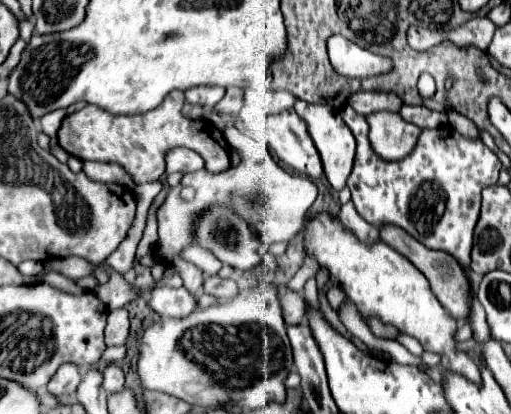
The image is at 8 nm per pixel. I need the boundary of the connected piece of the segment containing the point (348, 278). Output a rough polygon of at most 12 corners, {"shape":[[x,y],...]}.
{"shape":[[327,213],[305,249],[363,317],[439,353],[481,385],[457,351],[455,319],[427,277],[383,241],[367,247]]}

